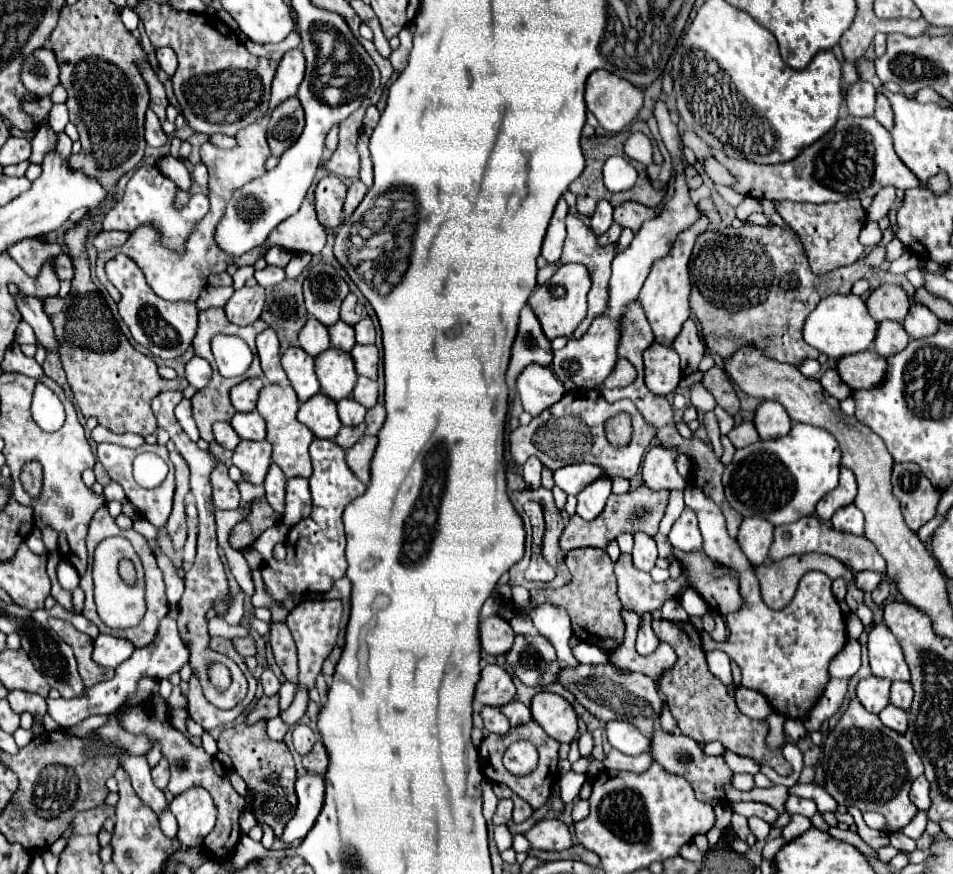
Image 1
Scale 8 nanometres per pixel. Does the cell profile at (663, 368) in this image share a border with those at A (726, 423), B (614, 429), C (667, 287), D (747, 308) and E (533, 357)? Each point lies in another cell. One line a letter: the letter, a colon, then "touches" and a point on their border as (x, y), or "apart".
A: apart
B: apart
C: touches (662, 344)
D: apart
E: apart

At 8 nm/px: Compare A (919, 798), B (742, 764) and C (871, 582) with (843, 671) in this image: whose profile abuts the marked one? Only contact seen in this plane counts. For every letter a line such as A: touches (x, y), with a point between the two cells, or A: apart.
A: apart
B: apart
C: apart

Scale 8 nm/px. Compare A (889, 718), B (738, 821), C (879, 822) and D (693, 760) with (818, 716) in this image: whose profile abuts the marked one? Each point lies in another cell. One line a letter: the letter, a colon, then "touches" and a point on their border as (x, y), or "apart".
A: apart
B: apart
C: apart
D: apart

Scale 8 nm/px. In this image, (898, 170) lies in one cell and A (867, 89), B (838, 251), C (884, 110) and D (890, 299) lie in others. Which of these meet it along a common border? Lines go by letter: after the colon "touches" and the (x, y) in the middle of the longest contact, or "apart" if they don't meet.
A: touches (857, 115)
B: touches (817, 203)
C: touches (881, 124)
D: apart

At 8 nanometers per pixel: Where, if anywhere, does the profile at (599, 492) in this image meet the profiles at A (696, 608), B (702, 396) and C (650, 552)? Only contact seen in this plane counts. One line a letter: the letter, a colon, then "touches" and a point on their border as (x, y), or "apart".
A: apart
B: apart
C: apart

